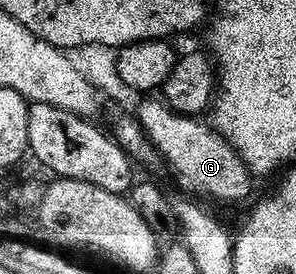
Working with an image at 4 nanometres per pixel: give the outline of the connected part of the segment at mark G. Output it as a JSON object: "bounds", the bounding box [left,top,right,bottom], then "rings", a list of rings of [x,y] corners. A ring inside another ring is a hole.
{"bounds":[135,97,255,203],"rings":[[[145,97],[135,110],[135,116],[158,156],[173,170],[173,175],[194,196],[222,199],[235,203],[245,199],[255,182],[249,166],[241,160],[237,150],[208,122],[191,115],[180,115],[171,110],[160,97]],[[205,122],[205,123],[201,123]],[[197,194],[197,195],[196,195]]]}

